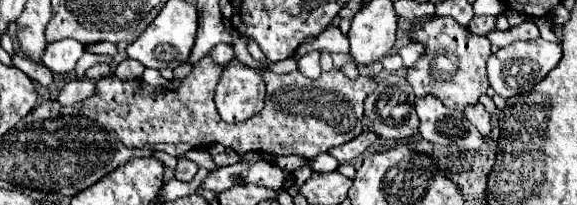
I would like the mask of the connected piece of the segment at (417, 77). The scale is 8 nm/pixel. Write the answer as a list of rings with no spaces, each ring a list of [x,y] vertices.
[[[434,17],[414,25],[414,39],[426,45],[426,53],[408,69],[408,81],[414,87],[416,97],[434,95],[450,109],[464,109],[478,103],[480,95],[488,89],[486,61],[490,57],[490,41],[480,35],[470,35],[466,27],[458,25],[452,17]]]

